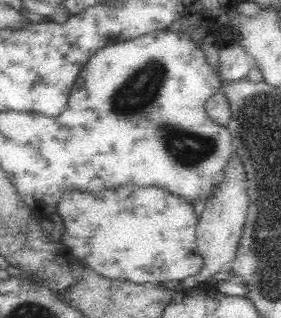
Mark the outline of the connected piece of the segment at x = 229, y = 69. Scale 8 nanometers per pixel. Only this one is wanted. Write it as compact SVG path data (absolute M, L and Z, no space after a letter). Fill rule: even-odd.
M239 41L221 47L219 51L219 79L221 85L231 81L245 81L251 71L251 57L245 53L245 49L239 45Z

